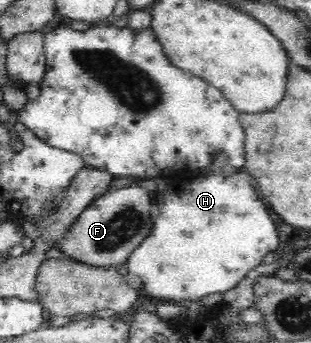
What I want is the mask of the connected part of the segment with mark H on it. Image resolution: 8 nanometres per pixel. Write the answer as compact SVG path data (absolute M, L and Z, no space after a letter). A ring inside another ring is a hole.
M167 171L158 181L151 185L151 220L153 227L145 241L129 255L127 259L128 271L135 273L142 279L141 288L157 299L179 303L183 300L195 301L210 293L222 293L233 289L249 271L256 269L267 253L275 251L279 245L279 235L275 229L273 219L269 217L263 201L259 199L255 187L239 177L233 175L199 176L192 181L185 181L179 185L168 185L171 171Z

